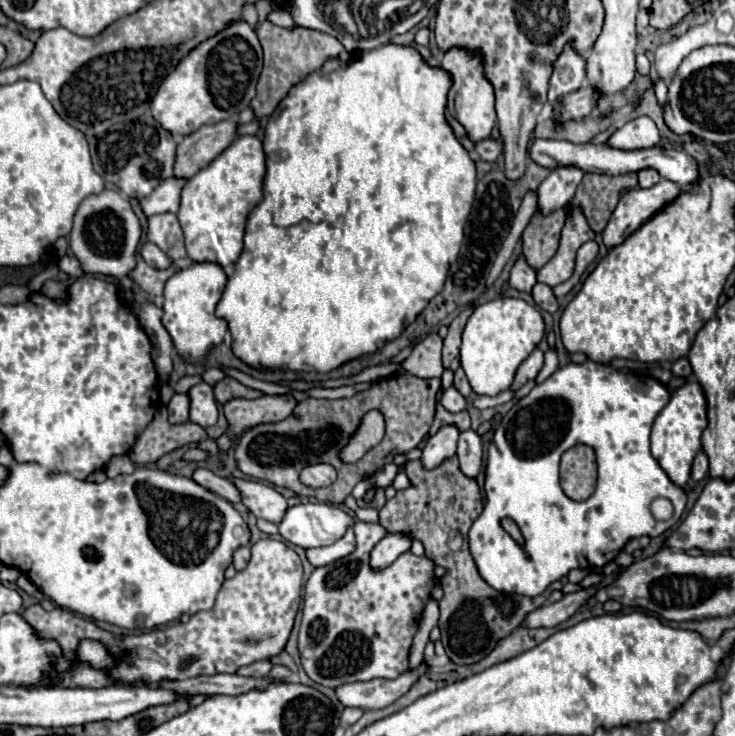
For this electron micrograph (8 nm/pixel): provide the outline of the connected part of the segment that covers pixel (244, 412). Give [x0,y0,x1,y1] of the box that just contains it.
[224,395,296,433]

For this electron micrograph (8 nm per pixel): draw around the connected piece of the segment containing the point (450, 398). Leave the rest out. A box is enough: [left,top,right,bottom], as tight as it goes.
[442,385,468,413]

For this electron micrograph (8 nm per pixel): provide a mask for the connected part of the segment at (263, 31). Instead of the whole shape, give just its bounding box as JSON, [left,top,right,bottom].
[250,21,346,119]

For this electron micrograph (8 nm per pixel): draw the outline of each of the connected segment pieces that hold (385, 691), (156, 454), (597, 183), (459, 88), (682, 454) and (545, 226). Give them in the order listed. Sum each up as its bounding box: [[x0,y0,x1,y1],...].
[[336,661,428,709],[130,407,206,465],[568,171,638,233],[442,47,496,141],[652,379,708,487],[522,205,570,269]]

